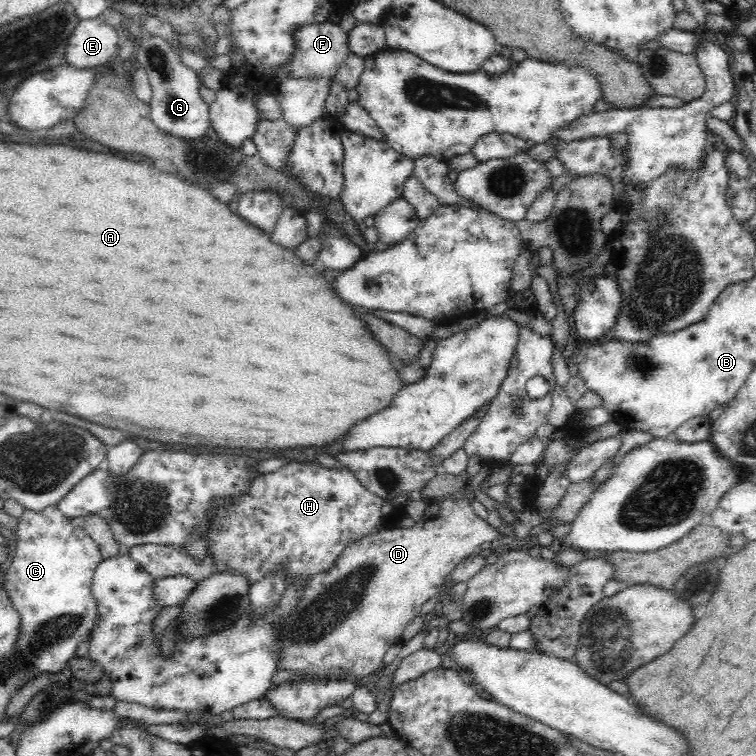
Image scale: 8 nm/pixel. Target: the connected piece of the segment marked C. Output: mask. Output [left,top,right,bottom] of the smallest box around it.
[2,506,103,672]

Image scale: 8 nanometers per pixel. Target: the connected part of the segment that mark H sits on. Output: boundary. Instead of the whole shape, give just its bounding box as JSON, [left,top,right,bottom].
[129,464,384,586]

